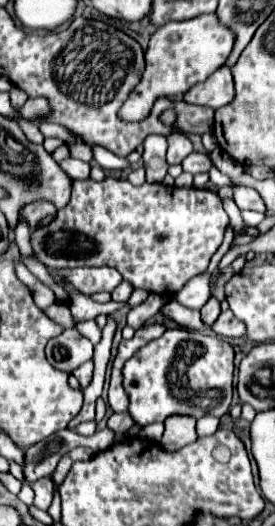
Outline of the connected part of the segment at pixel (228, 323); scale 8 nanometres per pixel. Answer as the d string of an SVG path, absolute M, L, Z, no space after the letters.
M230 310L222 312L212 324L212 330L224 338L242 338L246 336L246 324L242 324Z

